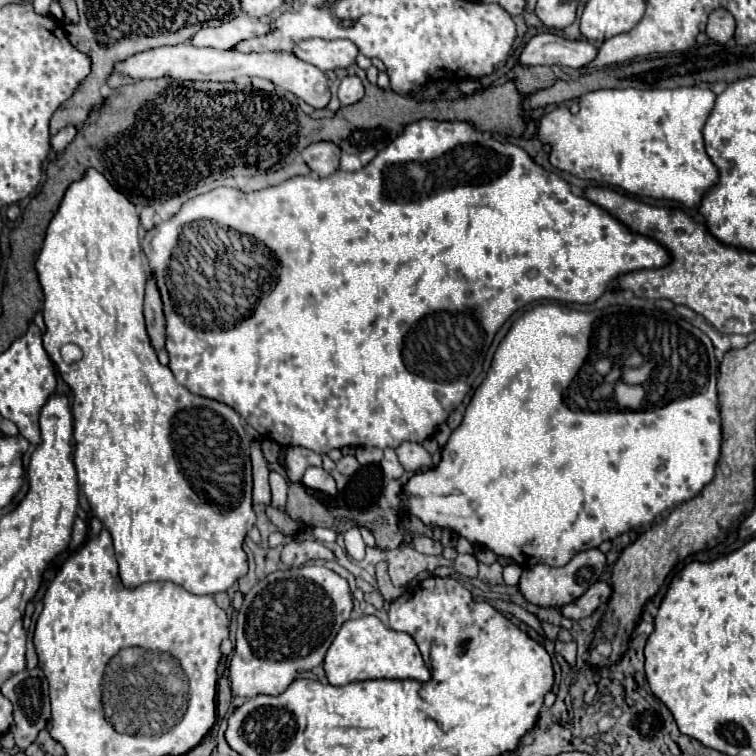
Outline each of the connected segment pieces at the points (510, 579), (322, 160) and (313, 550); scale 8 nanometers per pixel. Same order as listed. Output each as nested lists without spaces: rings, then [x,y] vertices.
[[[509,564],[503,568],[503,580],[507,586],[517,586],[519,576],[521,576],[521,568],[517,564]]]
[[[315,142],[311,146],[307,146],[301,152],[303,160],[307,162],[307,166],[321,178],[331,176],[333,172],[339,170],[339,156],[341,156],[341,148],[335,146],[333,142]]]
[[[299,540],[287,544],[281,552],[281,562],[285,562],[287,566],[301,566],[309,558],[333,560],[333,554],[319,542],[299,542]]]

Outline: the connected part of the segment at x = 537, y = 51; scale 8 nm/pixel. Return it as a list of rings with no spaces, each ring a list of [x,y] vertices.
[[[549,32],[533,36],[521,56],[519,62],[525,66],[571,66],[571,68],[581,68],[583,64],[591,62],[593,56],[597,54],[597,48],[591,42],[575,42],[567,40]]]

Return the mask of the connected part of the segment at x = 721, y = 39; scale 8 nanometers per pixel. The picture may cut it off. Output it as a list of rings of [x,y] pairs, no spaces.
[[[725,8],[713,10],[707,22],[707,36],[717,44],[725,44],[727,40],[733,38],[733,34],[735,34],[735,18]]]

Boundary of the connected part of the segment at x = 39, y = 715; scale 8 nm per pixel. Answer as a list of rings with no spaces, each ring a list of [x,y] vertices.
[[[25,668],[17,674],[13,674],[3,686],[1,686],[3,696],[7,696],[13,702],[13,734],[15,734],[15,744],[25,750],[27,746],[31,746],[39,734],[39,730],[43,730],[49,724],[51,718],[51,704],[49,704],[49,682],[43,674],[41,668]]]

